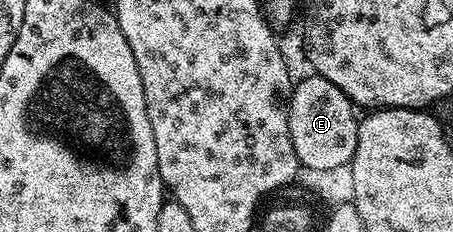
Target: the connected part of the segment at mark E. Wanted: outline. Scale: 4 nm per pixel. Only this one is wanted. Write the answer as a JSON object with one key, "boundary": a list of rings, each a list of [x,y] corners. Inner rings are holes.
{"boundary":[[[309,75],[293,85],[286,105],[288,132],[292,134],[292,146],[296,146],[299,165],[311,167],[312,170],[327,170],[349,164],[356,154],[360,119],[356,105],[340,89],[332,86],[328,78]]]}

